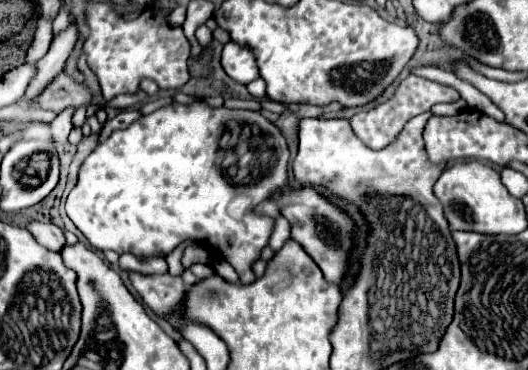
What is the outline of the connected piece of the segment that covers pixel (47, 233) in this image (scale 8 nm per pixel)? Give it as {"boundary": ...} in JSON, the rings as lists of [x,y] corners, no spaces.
{"boundary":[[[31,220],[27,226],[27,230],[31,230],[33,238],[43,244],[45,248],[53,250],[53,252],[59,252],[63,246],[65,246],[65,236],[63,236],[63,230],[51,222],[39,222],[39,220]]]}

